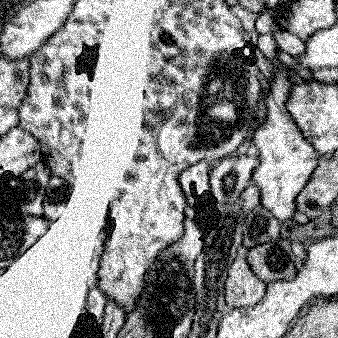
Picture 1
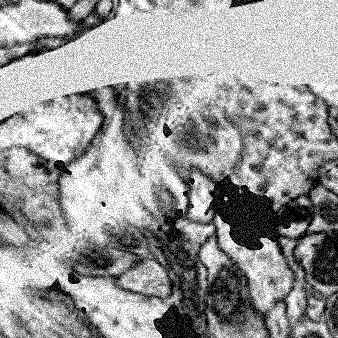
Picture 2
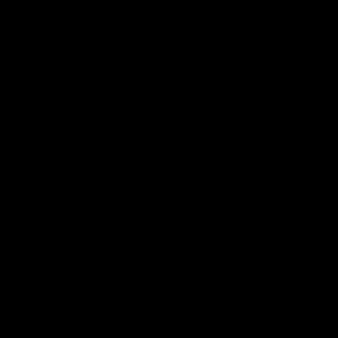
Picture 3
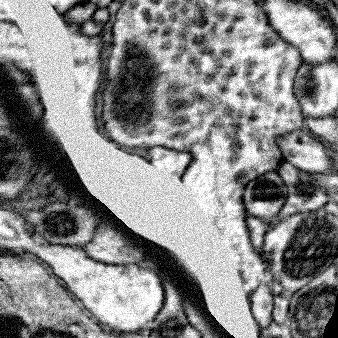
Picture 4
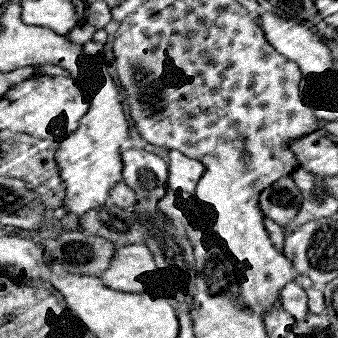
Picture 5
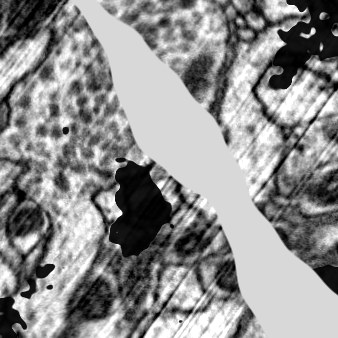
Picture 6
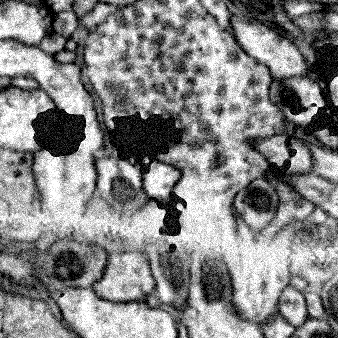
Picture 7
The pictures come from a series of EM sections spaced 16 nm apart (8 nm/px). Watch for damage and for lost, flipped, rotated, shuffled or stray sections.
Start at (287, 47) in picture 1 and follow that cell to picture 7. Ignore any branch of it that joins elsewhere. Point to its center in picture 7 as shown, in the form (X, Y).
(53, 44)

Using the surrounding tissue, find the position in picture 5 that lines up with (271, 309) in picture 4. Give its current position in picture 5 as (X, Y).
(304, 300)

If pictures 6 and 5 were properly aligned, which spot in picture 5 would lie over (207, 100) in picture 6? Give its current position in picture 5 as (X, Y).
(141, 116)

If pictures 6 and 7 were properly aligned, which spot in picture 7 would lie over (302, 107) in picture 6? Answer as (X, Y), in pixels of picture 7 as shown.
(9, 132)

